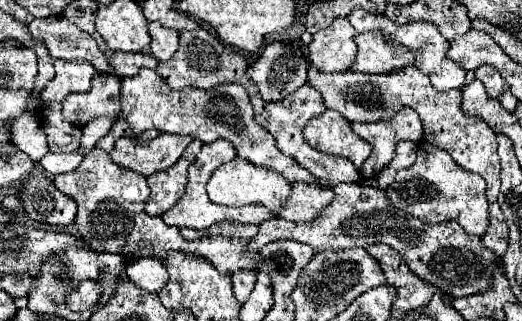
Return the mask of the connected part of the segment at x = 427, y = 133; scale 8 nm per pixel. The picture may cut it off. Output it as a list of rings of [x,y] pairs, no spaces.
[[[309,66],[309,84],[321,92],[327,108],[339,112],[349,122],[389,120],[401,108],[413,108],[423,122],[423,140],[441,150],[447,150],[461,168],[481,174],[487,180],[487,200],[497,202],[501,166],[497,156],[495,132],[481,118],[463,114],[461,90],[435,90],[429,78],[425,78],[425,74],[421,74],[421,70],[417,70],[415,66],[405,66],[389,74],[361,74],[355,70],[325,74]]]

